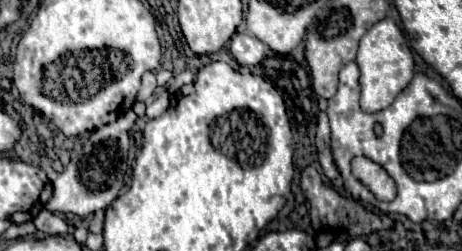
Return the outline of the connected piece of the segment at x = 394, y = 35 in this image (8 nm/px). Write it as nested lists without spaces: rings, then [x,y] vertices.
[[[390,17],[378,21],[362,37],[360,49],[356,55],[356,65],[362,71],[360,73],[360,107],[366,113],[378,113],[390,107],[396,95],[412,81],[412,75],[414,75],[412,53],[406,45],[402,31],[396,27],[396,23]]]

